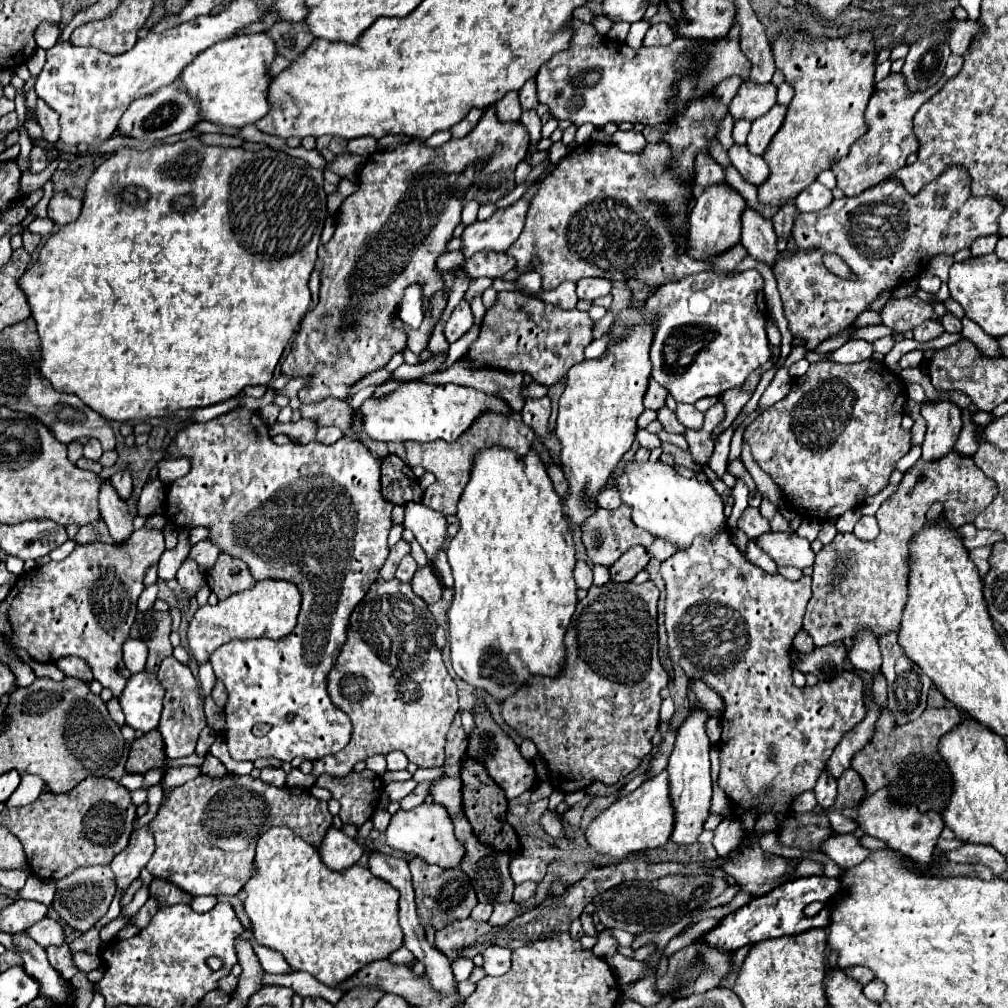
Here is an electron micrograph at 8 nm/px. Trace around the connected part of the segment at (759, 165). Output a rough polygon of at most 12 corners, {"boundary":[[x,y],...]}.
{"boundary":[[746,145],[728,151],[744,181],[760,187],[768,179],[762,157],[748,153]]}

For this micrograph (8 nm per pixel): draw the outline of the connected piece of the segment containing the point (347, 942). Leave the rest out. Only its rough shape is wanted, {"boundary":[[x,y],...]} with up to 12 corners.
{"boundary":[[256,841],[254,939],[336,987],[402,945],[398,891]]}

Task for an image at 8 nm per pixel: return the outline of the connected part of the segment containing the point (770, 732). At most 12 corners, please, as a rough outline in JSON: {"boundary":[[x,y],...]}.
{"boundary":[[728,527],[660,567],[670,659],[726,703],[718,783],[790,813],[866,715],[798,689],[810,577]]}

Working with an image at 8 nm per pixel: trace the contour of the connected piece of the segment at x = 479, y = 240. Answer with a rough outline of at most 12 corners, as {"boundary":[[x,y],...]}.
{"boundary":[[536,183],[514,205],[468,225],[464,255],[506,251],[524,229]]}

